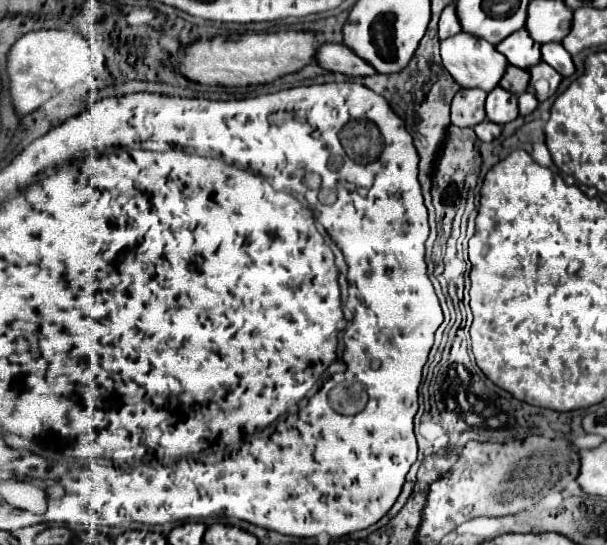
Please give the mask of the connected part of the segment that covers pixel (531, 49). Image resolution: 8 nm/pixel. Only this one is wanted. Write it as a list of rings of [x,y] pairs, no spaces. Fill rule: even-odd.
[[[517,30],[505,42],[499,42],[495,46],[511,66],[529,70],[531,66],[541,62],[541,44],[533,42],[533,38],[527,34],[527,30]]]

